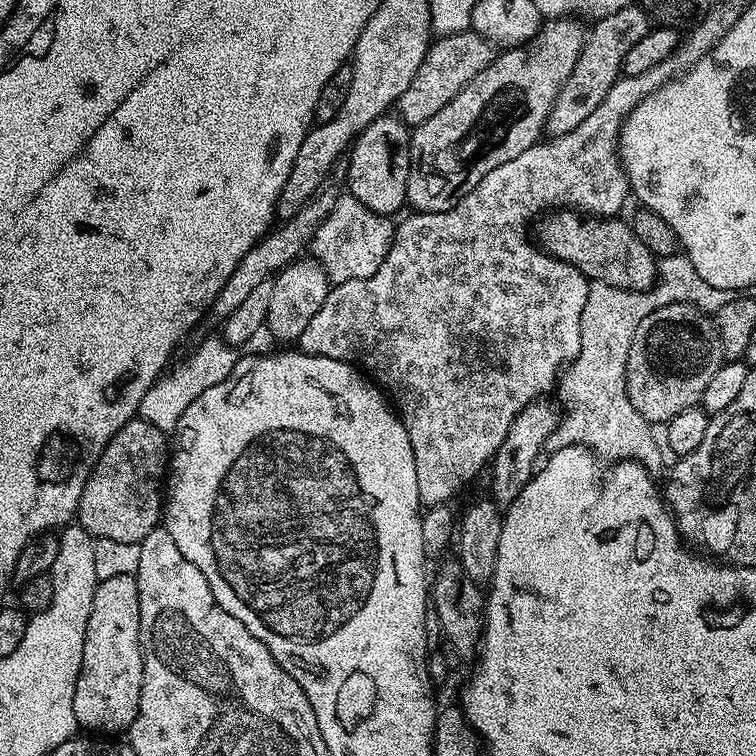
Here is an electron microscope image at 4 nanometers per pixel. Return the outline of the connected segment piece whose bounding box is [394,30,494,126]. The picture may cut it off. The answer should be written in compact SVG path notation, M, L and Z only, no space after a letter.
M471 30L433 39L426 58L422 58L422 66L418 66L418 74L414 74L410 86L406 86L405 92L396 101L395 111L409 126L426 122L426 118L434 118L446 102L453 100L475 76L490 66L493 58L494 45Z

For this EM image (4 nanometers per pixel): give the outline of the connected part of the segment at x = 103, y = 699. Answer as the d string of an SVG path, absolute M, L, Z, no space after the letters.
M116 572L96 585L90 622L82 646L82 666L74 690L74 718L92 734L123 733L134 722L140 705L144 653L140 647L140 610L135 575Z

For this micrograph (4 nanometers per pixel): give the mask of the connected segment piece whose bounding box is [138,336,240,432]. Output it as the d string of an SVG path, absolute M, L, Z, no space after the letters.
M221 337L204 339L184 362L176 367L173 365L152 384L140 403L139 417L165 432L175 431L179 418L190 403L194 402L203 391L225 381L239 357L239 351L233 345L225 343Z

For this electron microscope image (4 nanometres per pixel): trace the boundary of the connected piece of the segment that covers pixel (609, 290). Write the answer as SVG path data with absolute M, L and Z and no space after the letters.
M683 254L666 256L659 261L658 282L647 292L631 292L599 282L589 283L580 327L582 346L576 359L563 371L558 384L558 392L564 395L568 403L568 412L566 408L547 447L555 450L579 444L603 461L633 459L648 472L658 474L664 455L661 441L657 433L656 436L652 433L655 432L653 425L642 418L638 410L634 410L626 390L626 366L634 334L640 328L640 323L662 306L692 304L703 312L714 314L726 306L729 298L730 294L726 290L710 286L710 282L698 278L698 270L694 270L692 263Z

